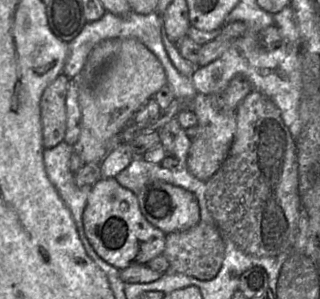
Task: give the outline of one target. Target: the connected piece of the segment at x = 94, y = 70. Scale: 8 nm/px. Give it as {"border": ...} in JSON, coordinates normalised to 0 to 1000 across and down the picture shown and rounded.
{"border":[[[422,124],[344,127],[309,140],[281,171],[250,244],[225,268],[244,304],[256,381],[250,455],[228,492],[256,548],[313,548],[344,498],[375,475],[375,445],[413,411],[425,378],[522,278],[516,234],[497,197]]]}

